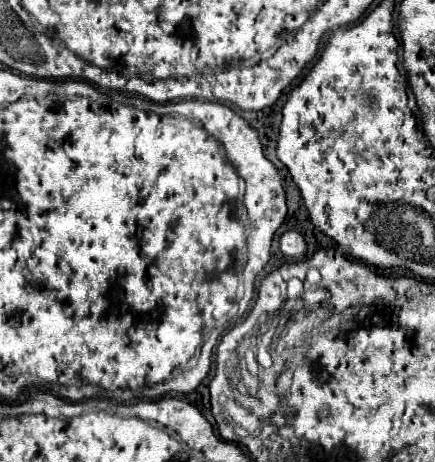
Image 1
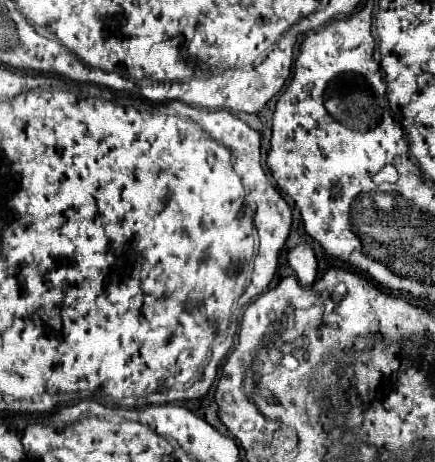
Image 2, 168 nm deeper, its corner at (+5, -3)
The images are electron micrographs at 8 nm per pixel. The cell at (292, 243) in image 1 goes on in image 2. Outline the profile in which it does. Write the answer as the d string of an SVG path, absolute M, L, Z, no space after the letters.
M299 244L289 250L289 266L297 272L297 278L303 286L311 286L317 278L317 260L309 244Z

